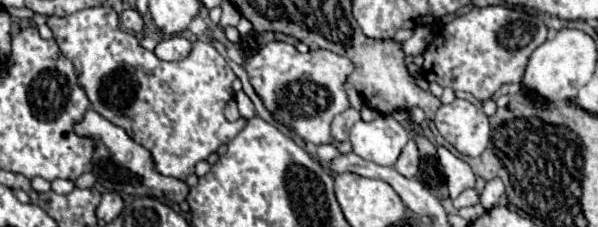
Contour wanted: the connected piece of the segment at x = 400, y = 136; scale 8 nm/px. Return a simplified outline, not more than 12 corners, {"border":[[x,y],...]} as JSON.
{"border":[[392,115],[350,129],[352,151],[394,165],[408,139]]}

